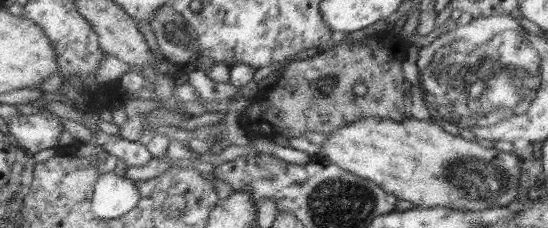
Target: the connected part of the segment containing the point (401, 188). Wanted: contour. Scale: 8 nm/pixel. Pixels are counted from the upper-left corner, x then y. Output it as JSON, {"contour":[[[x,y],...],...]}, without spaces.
{"contour":[[[371,117],[346,122],[321,144],[322,157],[327,157],[339,167],[379,184],[385,191],[409,201],[418,207],[446,207],[469,211],[483,211],[496,205],[522,209],[516,201],[518,194],[519,159],[510,152],[485,148],[477,142],[465,140],[459,135],[447,133],[439,123],[431,120],[409,118],[405,121]]]}

